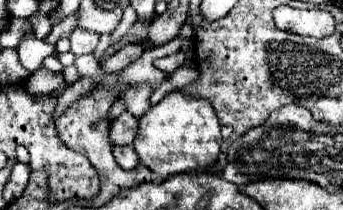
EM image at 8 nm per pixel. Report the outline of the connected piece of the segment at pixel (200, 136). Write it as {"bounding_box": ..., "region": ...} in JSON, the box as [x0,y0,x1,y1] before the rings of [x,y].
{"bounding_box":[133,91,221,179],"region":[[[171,91],[139,119],[139,131],[133,145],[139,161],[145,163],[159,179],[167,179],[175,173],[205,169],[215,163],[221,149],[221,125],[207,99]]]}

